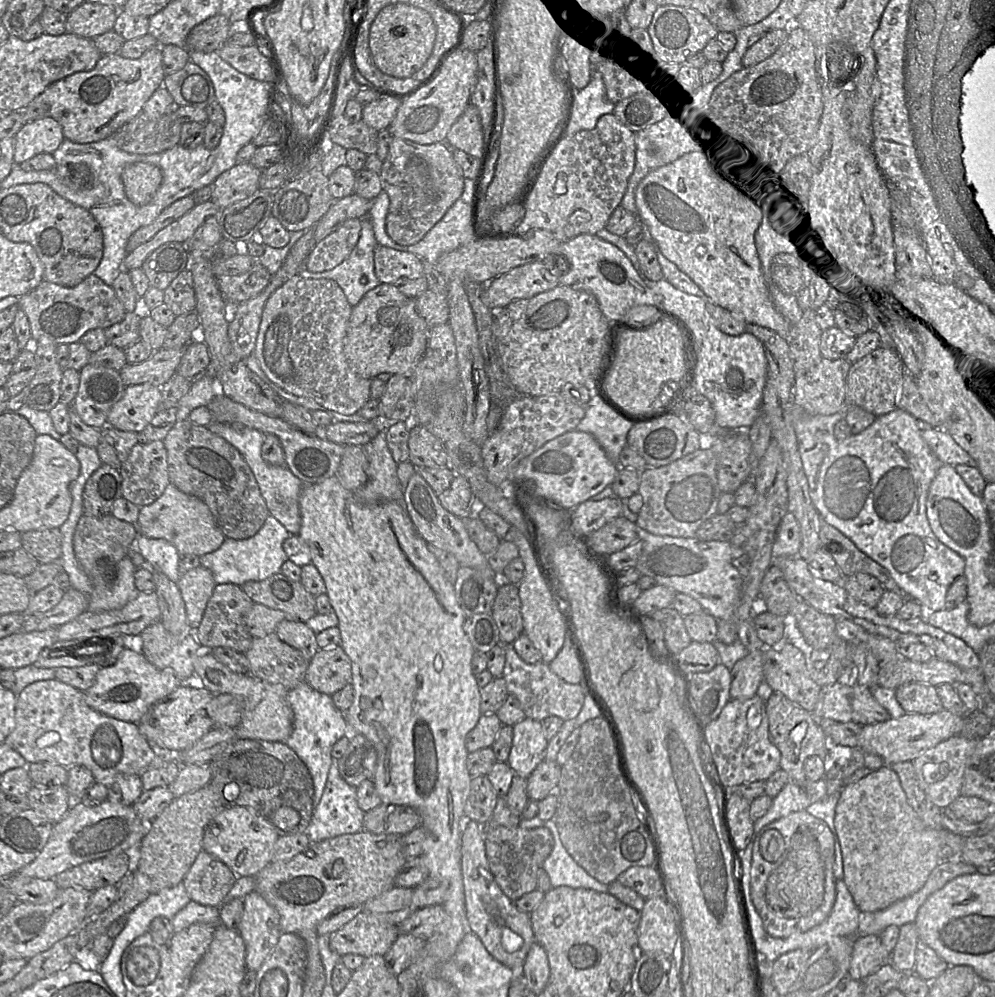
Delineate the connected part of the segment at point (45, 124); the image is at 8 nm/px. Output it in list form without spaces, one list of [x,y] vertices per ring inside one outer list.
[[[51,117],[24,124],[13,138],[15,165],[41,153],[52,154],[65,139],[62,126]]]

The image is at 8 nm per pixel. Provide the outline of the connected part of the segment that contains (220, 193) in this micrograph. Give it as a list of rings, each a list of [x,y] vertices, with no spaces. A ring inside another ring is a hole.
[[[250,162],[236,164],[213,182],[212,198],[220,208],[248,198],[259,189],[262,170]]]

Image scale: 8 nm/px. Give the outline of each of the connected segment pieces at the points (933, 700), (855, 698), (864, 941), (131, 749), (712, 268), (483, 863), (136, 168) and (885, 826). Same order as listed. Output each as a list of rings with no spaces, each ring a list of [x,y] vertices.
[[[910,682],[895,689],[896,699],[906,713],[934,714],[942,711],[943,705],[937,694],[936,687],[921,682]]]
[[[852,682],[851,707],[853,721],[863,725],[884,722],[891,717],[872,695],[872,689]]]
[[[877,934],[859,935],[855,941],[849,974],[852,979],[863,981],[885,963],[891,953],[883,946]]]
[[[56,678],[31,683],[17,695],[15,728],[4,742],[16,750],[28,764],[50,762],[67,768],[83,765],[92,772],[95,782],[102,783],[106,787],[118,774],[141,776],[147,769],[168,763],[154,753],[149,741],[140,733],[137,723],[125,722],[97,712],[86,704],[83,691]]]
[[[692,150],[679,157],[677,160],[651,171],[645,178],[643,178],[636,188],[635,201],[638,209],[638,219],[642,223],[642,227],[645,225],[648,228],[653,239],[653,246],[657,245],[661,253],[671,262],[676,264],[681,271],[686,273],[704,291],[711,302],[727,309],[734,316],[743,319],[747,324],[752,323],[768,328],[787,340],[792,325],[776,309],[771,299],[768,286],[762,273],[761,262],[755,244],[755,233],[762,223],[766,213],[764,195],[765,194],[760,194],[751,190],[724,172],[712,160],[707,150]]]
[[[465,820],[462,828],[461,870],[465,895],[467,928],[484,944],[487,951],[500,963],[513,970],[520,970],[535,936],[530,914],[519,910],[497,884],[490,871],[485,845],[485,827],[473,820]]]
[[[149,163],[128,164],[121,173],[125,194],[135,205],[148,204],[162,182],[161,170]]]
[[[887,765],[842,789],[834,825],[842,851],[843,880],[863,913],[883,910],[917,892],[939,864],[959,857],[966,839],[945,828],[927,826],[908,803],[899,777]]]

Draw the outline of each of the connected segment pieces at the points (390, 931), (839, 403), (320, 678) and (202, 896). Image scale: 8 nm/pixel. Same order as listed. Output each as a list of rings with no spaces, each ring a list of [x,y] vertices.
[[[362,911],[341,929],[329,935],[331,949],[344,956],[383,956],[399,936],[397,925]]]
[[[823,358],[806,374],[795,378],[795,403],[810,415],[832,415],[843,410],[850,366],[846,359]]]
[[[342,646],[320,648],[309,661],[305,675],[315,690],[333,695],[351,682],[352,664]]]
[[[202,850],[183,883],[191,901],[203,906],[220,907],[237,879],[238,876],[227,865]]]

